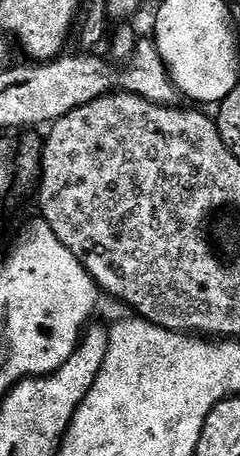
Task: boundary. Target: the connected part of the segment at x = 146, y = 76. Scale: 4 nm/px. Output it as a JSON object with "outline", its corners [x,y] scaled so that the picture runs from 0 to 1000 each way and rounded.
{"outline":[[[583,83],[567,112],[529,147],[504,156],[458,132],[404,123],[404,116],[325,116],[329,121],[258,121],[200,136],[104,138],[88,151],[88,265],[104,274],[217,272],[300,241],[354,232],[471,197],[504,197],[608,215],[671,230],[708,230],[742,219],[704,154],[658,116],[642,88]]]}

